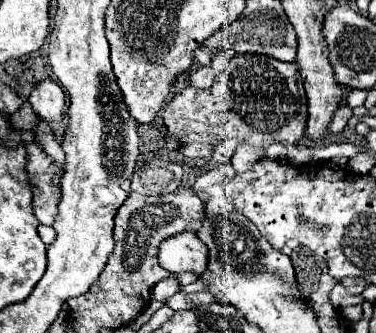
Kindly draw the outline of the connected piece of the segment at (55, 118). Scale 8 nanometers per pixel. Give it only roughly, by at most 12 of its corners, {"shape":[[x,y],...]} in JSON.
{"shape":[[51,78],[39,80],[29,104],[53,130],[61,128],[65,92]]}

